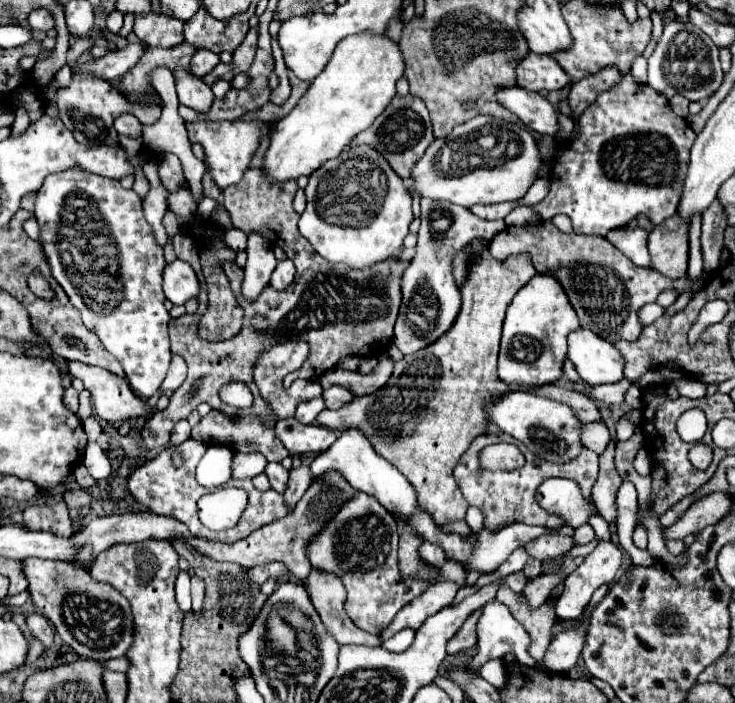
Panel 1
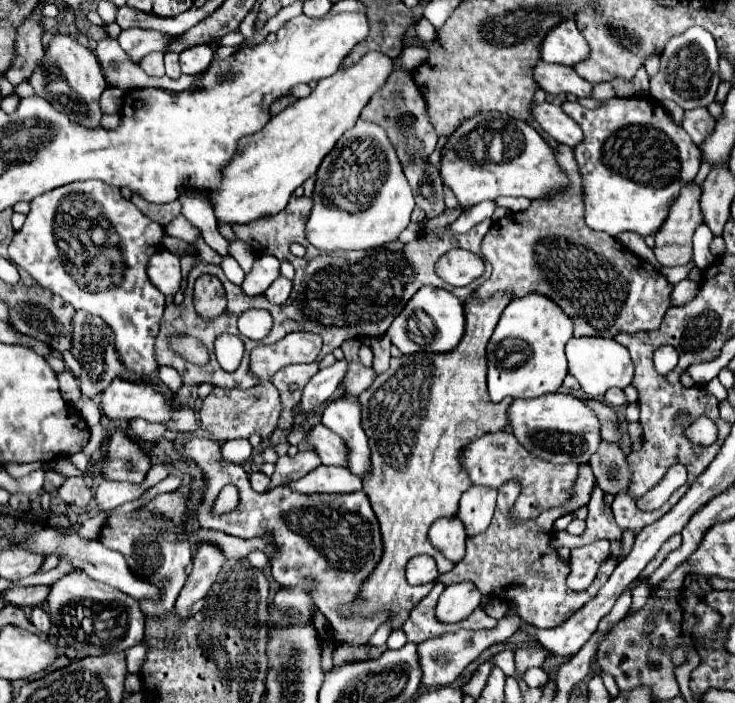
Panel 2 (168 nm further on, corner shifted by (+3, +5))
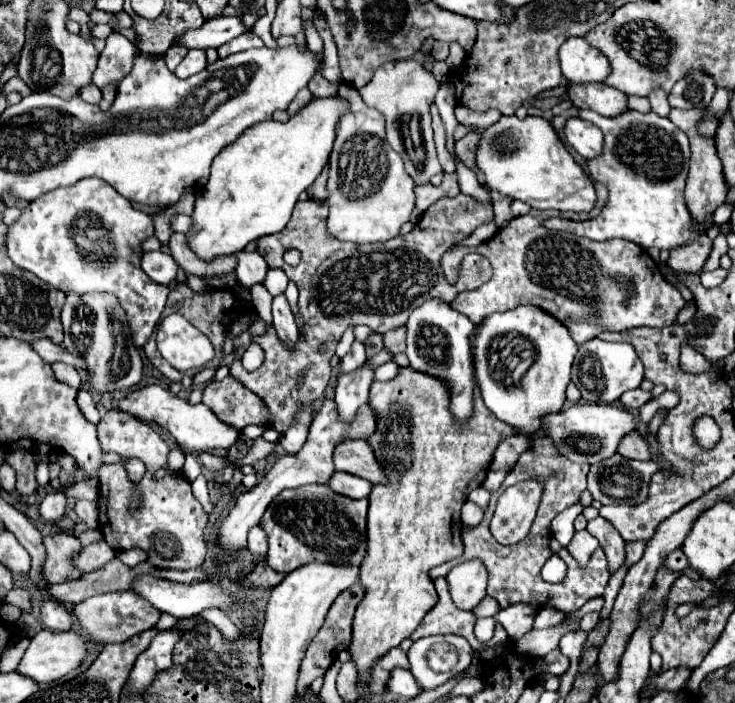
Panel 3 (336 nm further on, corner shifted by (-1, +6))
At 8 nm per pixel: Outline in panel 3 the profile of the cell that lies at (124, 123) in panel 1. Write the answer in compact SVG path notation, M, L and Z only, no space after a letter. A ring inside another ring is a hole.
M88 84L88 88L84 88L80 92L80 98L90 102L90 104L100 104L102 102L102 90L98 86L94 86L94 84Z

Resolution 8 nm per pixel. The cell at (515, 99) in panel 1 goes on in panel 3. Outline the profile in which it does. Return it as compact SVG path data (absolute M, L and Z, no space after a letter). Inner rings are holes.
M578 116L566 120L564 134L566 134L568 144L586 160L590 160L592 156L598 156L602 152L604 136L602 136L600 128L596 128L594 124L588 124L586 120L582 120Z

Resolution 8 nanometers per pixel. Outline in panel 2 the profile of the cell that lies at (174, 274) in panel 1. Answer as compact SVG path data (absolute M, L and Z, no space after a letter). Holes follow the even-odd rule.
M166 249L156 251L148 259L148 279L164 295L176 295L176 291L180 289L180 281L182 281L180 259Z

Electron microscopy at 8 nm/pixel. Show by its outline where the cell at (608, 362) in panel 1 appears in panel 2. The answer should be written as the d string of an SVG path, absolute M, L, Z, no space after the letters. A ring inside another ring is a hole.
M604 337L570 339L566 345L566 357L568 357L568 373L576 377L576 381L580 383L580 389L590 399L604 397L604 393L612 387L624 389L632 383L634 365L628 355L628 349L616 343L614 339L604 339Z

